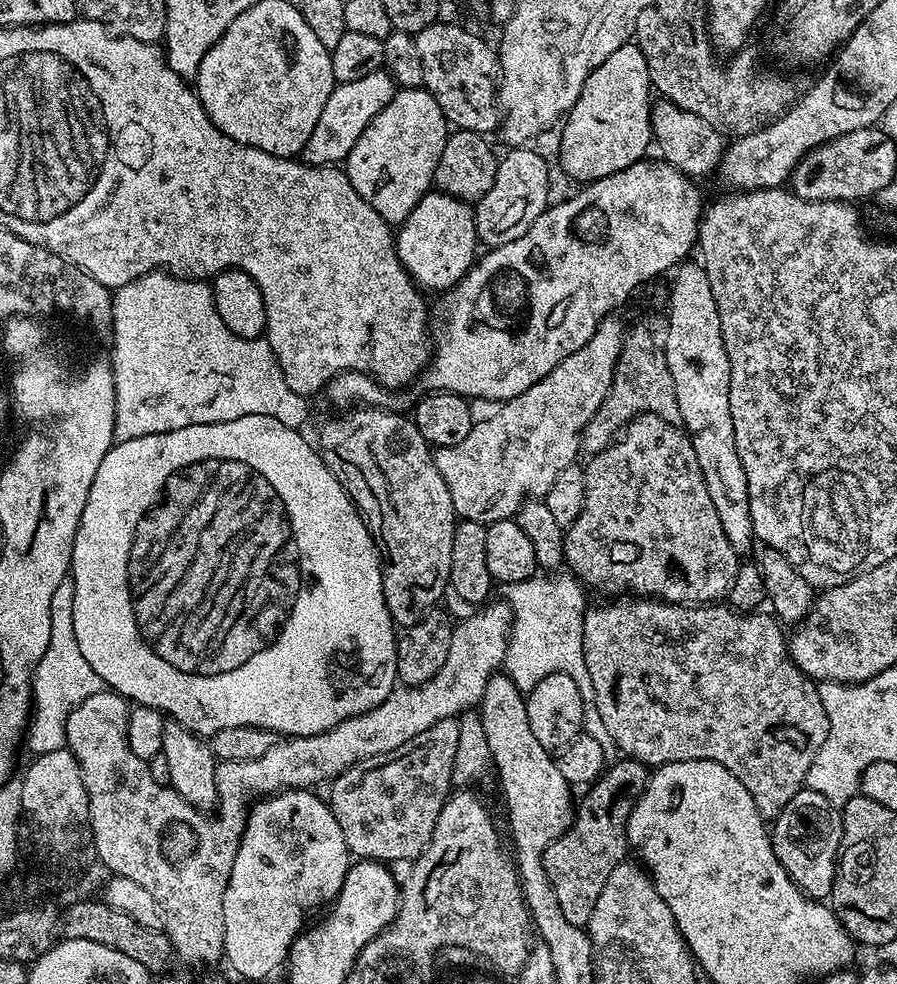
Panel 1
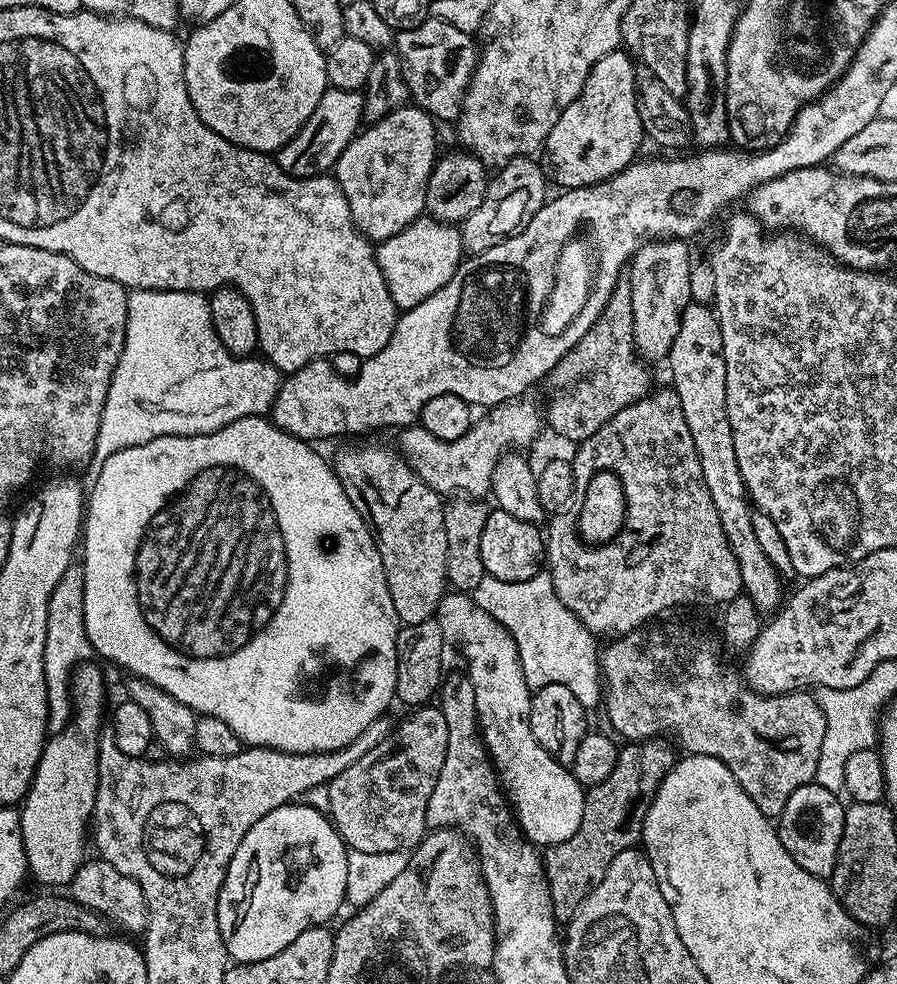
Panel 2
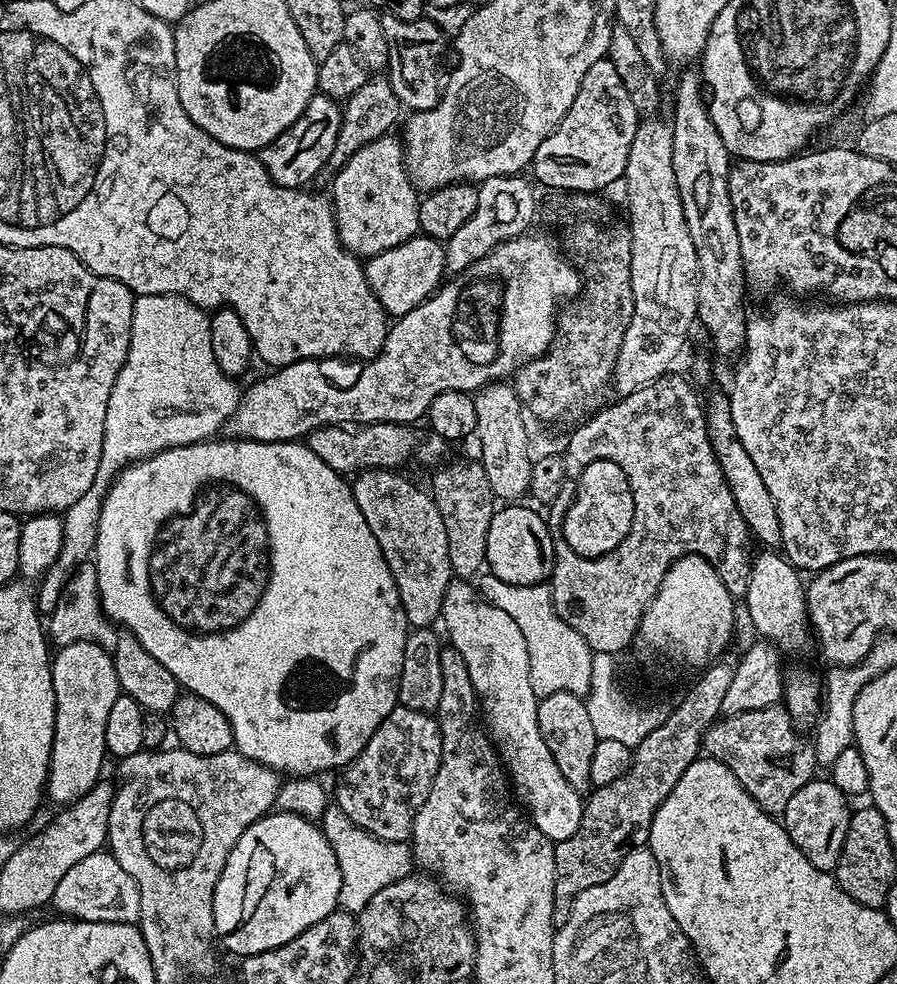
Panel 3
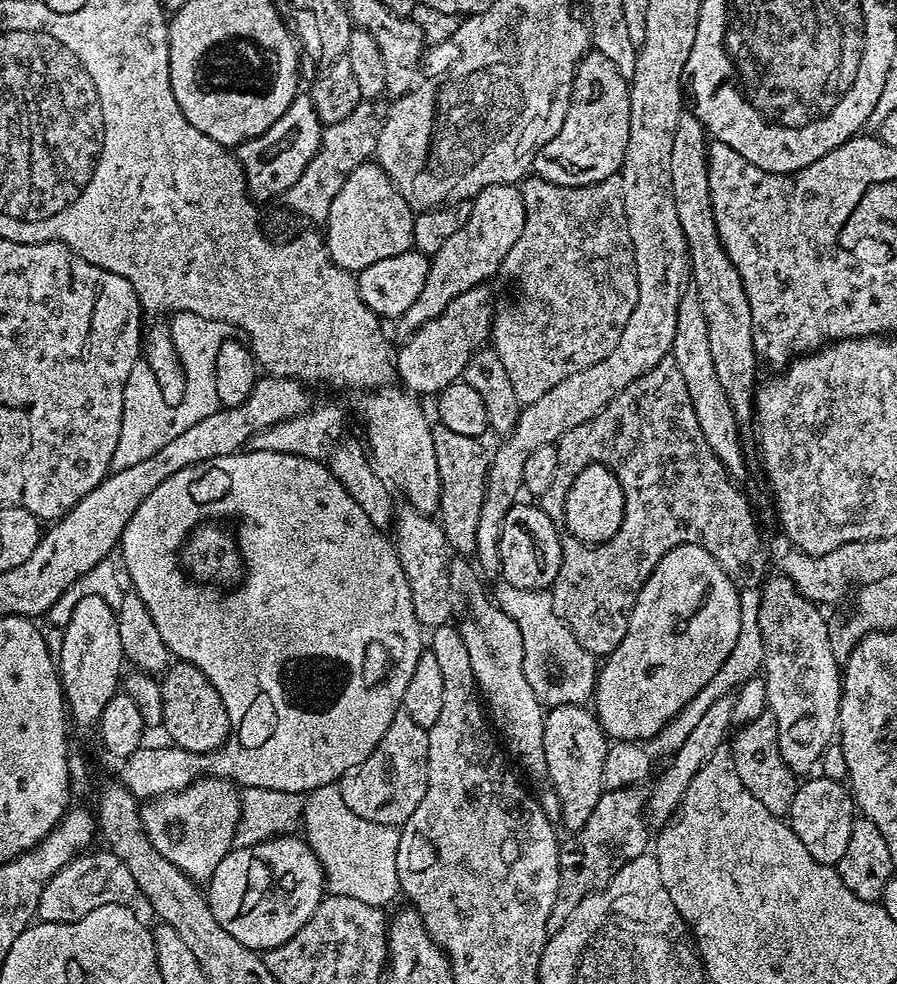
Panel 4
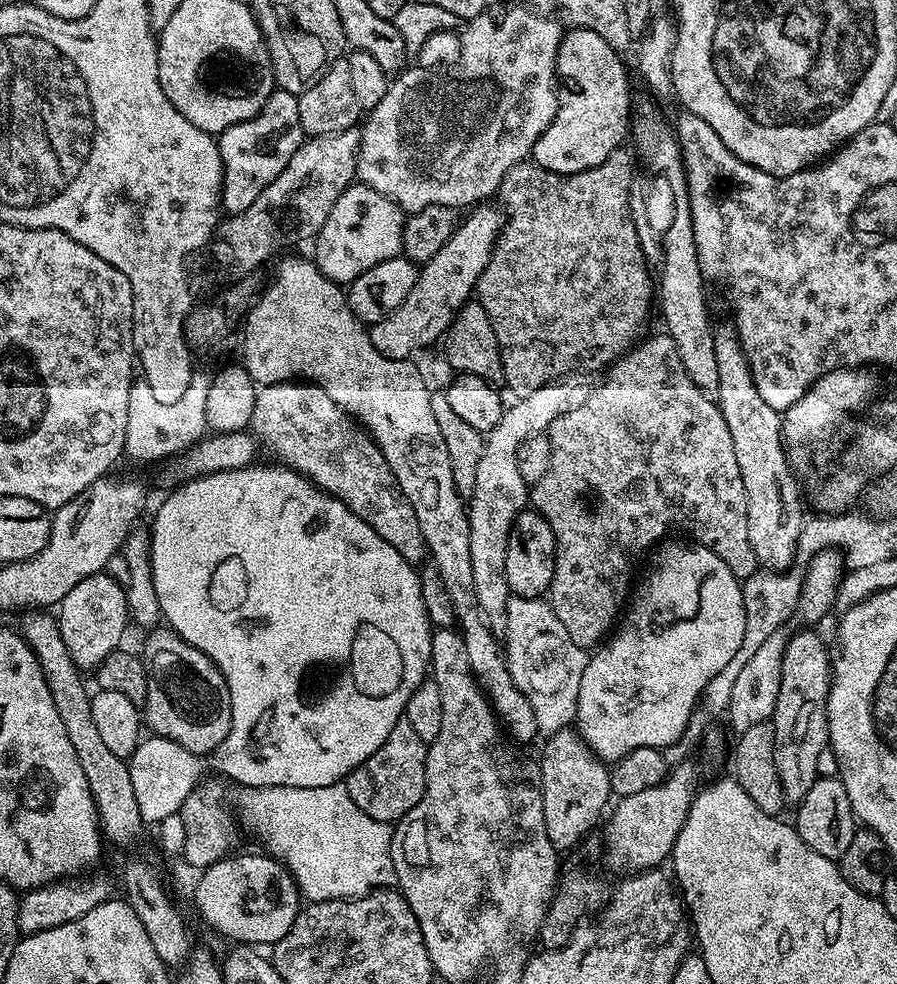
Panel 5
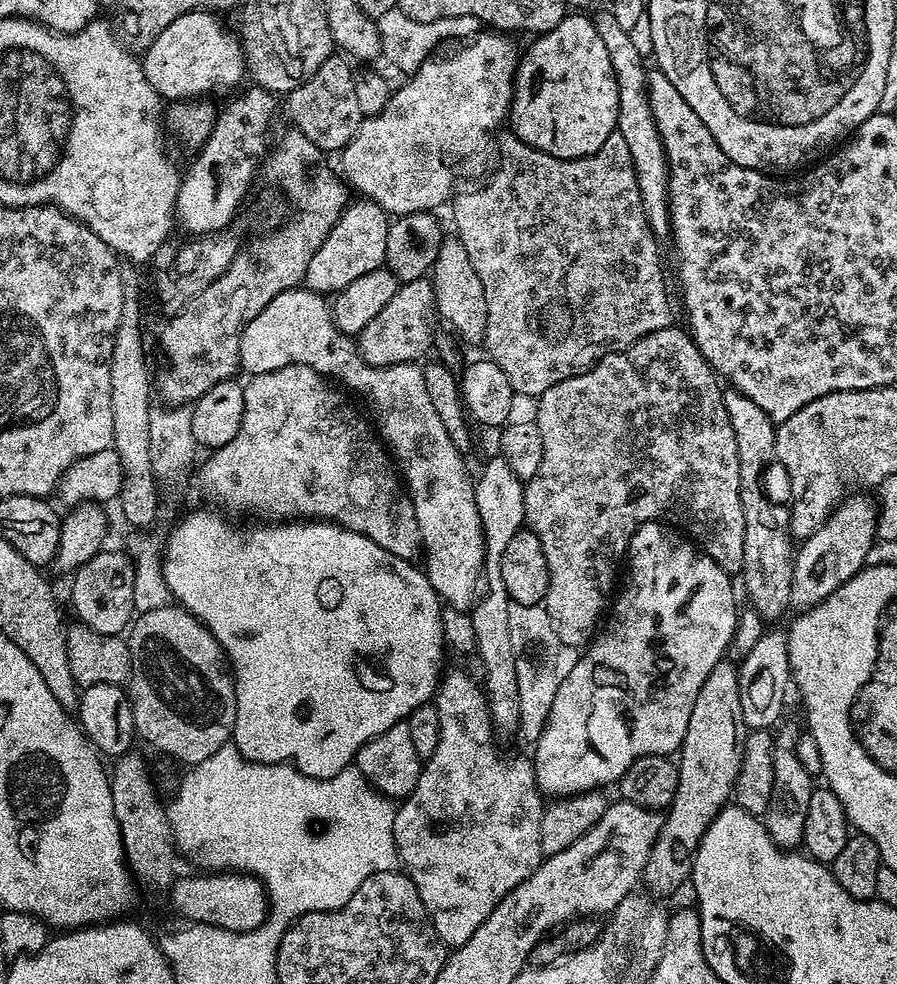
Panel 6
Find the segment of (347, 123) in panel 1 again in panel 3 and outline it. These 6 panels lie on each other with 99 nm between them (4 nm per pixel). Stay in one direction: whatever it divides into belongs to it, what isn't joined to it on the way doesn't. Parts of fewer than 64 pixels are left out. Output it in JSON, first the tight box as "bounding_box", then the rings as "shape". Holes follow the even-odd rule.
{"bounding_box":[258,95,342,188],"shape":[[[315,95],[306,106],[306,110],[274,142],[270,142],[261,148],[258,155],[262,166],[266,166],[266,174],[278,186],[283,188],[304,188],[320,171],[328,168],[330,154],[334,154],[334,142],[338,142],[338,130],[340,129],[340,118],[342,108],[329,96]]]}

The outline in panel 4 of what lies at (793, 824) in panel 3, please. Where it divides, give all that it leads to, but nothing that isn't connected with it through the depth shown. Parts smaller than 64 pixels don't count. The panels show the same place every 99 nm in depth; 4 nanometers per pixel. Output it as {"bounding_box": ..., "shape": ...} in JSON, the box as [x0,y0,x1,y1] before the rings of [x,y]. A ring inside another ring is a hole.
{"bounding_box":[787,774,854,866],"shape":[[[822,774],[817,775],[817,780],[812,779],[805,779],[797,787],[787,819],[794,834],[798,834],[798,842],[802,842],[806,850],[810,850],[810,858],[834,866],[840,861],[843,852],[846,851],[846,845],[850,842],[854,801],[849,789],[841,781],[827,780]]]}

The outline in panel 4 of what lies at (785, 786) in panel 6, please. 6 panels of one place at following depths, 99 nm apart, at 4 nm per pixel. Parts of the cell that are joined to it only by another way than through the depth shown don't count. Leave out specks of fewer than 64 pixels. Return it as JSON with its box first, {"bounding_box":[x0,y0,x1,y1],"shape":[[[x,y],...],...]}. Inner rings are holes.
{"bounding_box":[759,575,842,778],"shape":[[[769,575],[762,586],[759,626],[765,646],[762,679],[767,711],[778,722],[782,758],[800,778],[819,765],[820,755],[833,743],[840,726],[842,664],[834,654],[830,627],[820,612],[784,575]]]}

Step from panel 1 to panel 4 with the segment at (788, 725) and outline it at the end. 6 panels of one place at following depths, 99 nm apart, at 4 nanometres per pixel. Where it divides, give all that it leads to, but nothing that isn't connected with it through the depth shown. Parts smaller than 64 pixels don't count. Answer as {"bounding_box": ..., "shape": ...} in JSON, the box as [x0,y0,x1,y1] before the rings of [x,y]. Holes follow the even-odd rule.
{"bounding_box":[730,711,798,817],"shape":[[[764,711],[749,724],[739,729],[736,737],[730,740],[730,754],[734,758],[736,776],[742,778],[742,786],[770,810],[772,816],[787,817],[790,806],[794,802],[794,794],[798,787],[798,777],[786,766],[782,758],[782,750],[778,746],[778,722],[774,722],[772,713]]]}

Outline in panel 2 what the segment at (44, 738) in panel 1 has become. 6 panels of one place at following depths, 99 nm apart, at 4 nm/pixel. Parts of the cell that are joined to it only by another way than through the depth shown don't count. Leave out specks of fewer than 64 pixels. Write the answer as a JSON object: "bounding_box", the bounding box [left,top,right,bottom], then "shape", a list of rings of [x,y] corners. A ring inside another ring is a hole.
{"bounding_box":[44,562,93,732],"shape":[[[73,562],[58,578],[58,586],[54,586],[54,594],[50,594],[50,602],[46,610],[46,646],[44,647],[44,677],[46,678],[46,702],[48,703],[48,731],[61,732],[72,718],[72,671],[79,664],[85,663],[93,655],[92,643],[86,638],[84,629],[84,566]]]}

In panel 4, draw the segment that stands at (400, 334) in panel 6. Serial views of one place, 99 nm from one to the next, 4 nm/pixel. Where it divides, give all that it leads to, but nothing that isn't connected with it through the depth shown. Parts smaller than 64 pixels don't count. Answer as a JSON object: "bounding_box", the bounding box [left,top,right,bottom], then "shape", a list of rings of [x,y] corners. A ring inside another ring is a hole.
{"bounding_box":[394,184,526,337],"shape":[[[516,184],[486,186],[486,190],[473,196],[471,202],[472,209],[470,210],[470,218],[466,218],[466,226],[462,226],[462,230],[456,231],[442,245],[442,250],[438,250],[438,254],[430,257],[426,283],[422,285],[418,299],[412,303],[410,310],[406,310],[406,314],[402,314],[399,320],[395,321],[394,328],[401,332],[401,337],[411,336],[419,328],[426,326],[426,322],[438,318],[438,314],[442,314],[446,310],[446,306],[450,306],[450,302],[454,302],[454,298],[458,298],[458,294],[466,294],[466,290],[479,288],[488,282],[492,275],[497,275],[506,254],[510,254],[510,246],[514,246],[514,242],[518,242],[518,234],[522,234],[526,210],[522,206],[522,194]]]}

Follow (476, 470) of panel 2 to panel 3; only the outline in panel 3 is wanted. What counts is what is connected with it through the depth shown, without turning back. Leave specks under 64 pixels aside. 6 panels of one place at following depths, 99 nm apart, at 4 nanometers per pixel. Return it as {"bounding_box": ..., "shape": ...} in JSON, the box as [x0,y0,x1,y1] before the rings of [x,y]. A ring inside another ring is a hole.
{"bounding_box":[306,424,445,474],"shape":[[[332,424],[329,428],[315,428],[306,438],[306,443],[314,454],[318,454],[318,458],[322,458],[322,462],[326,462],[326,466],[330,466],[330,470],[341,474],[359,474],[370,468],[400,470],[403,464],[410,463],[412,459],[420,464],[439,465],[445,459],[445,440],[431,434],[423,436],[418,429],[411,424]]]}

